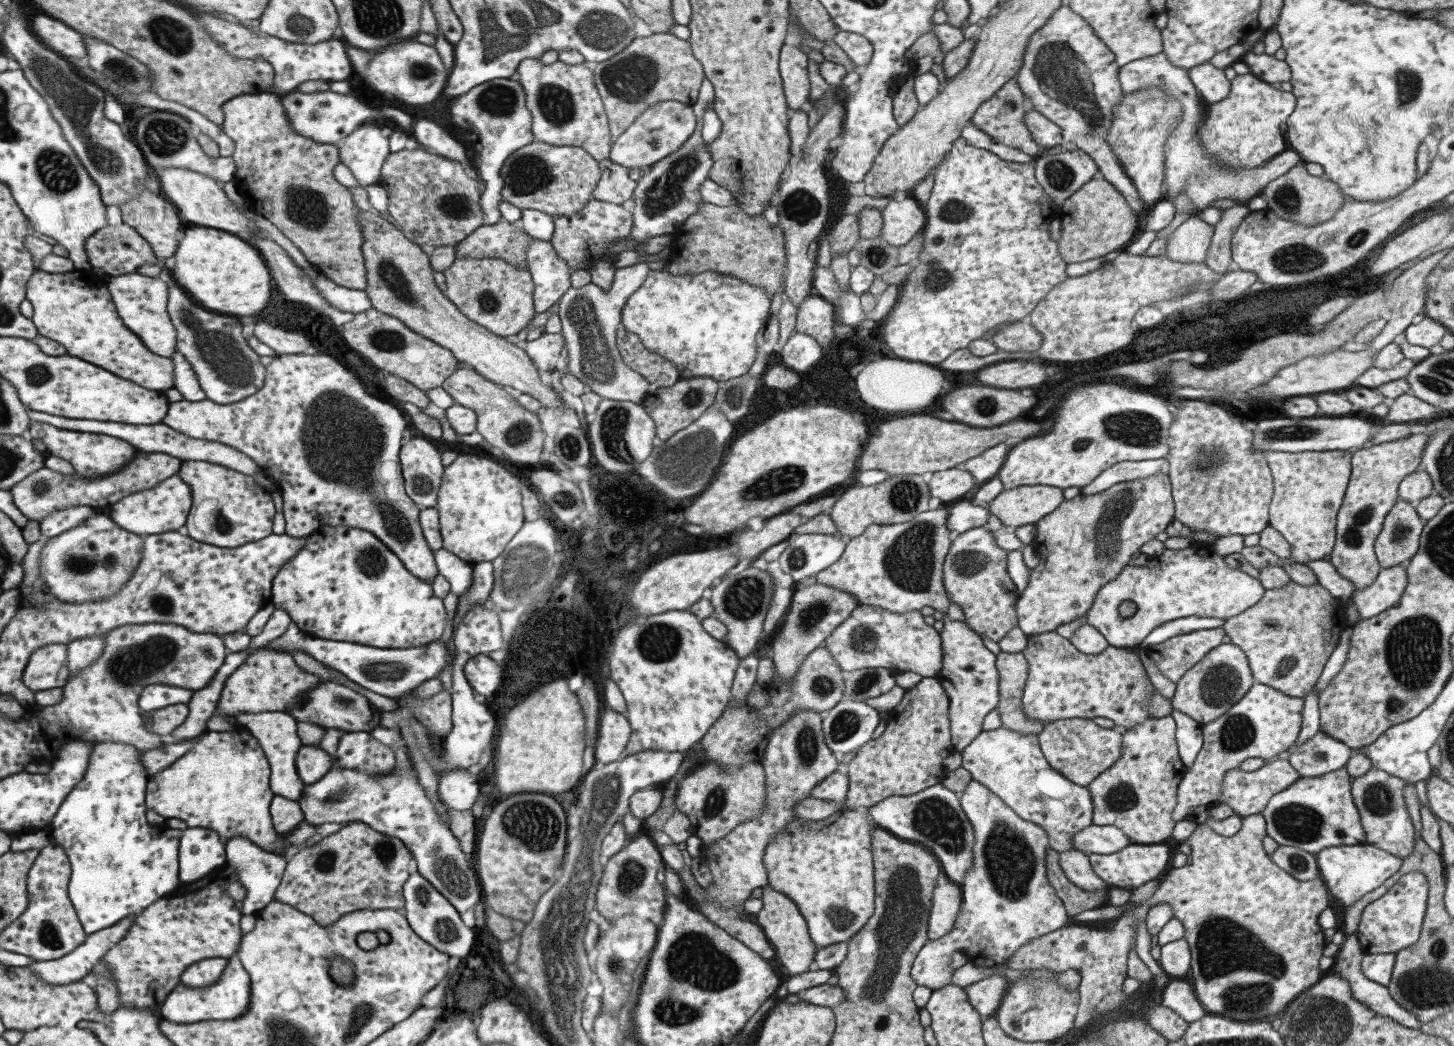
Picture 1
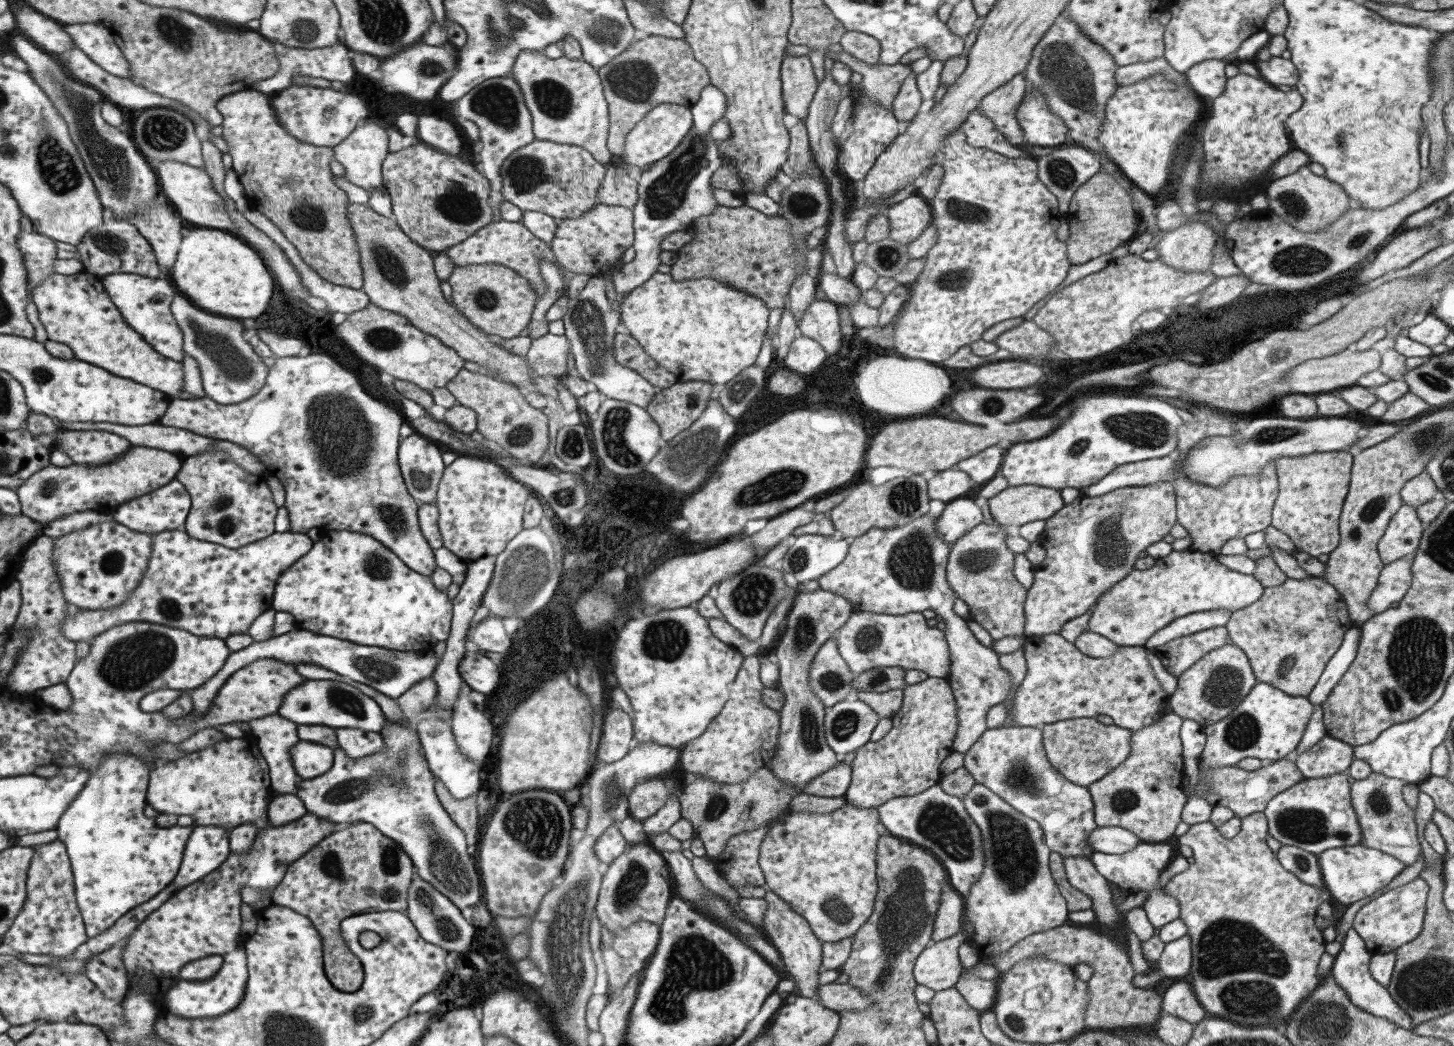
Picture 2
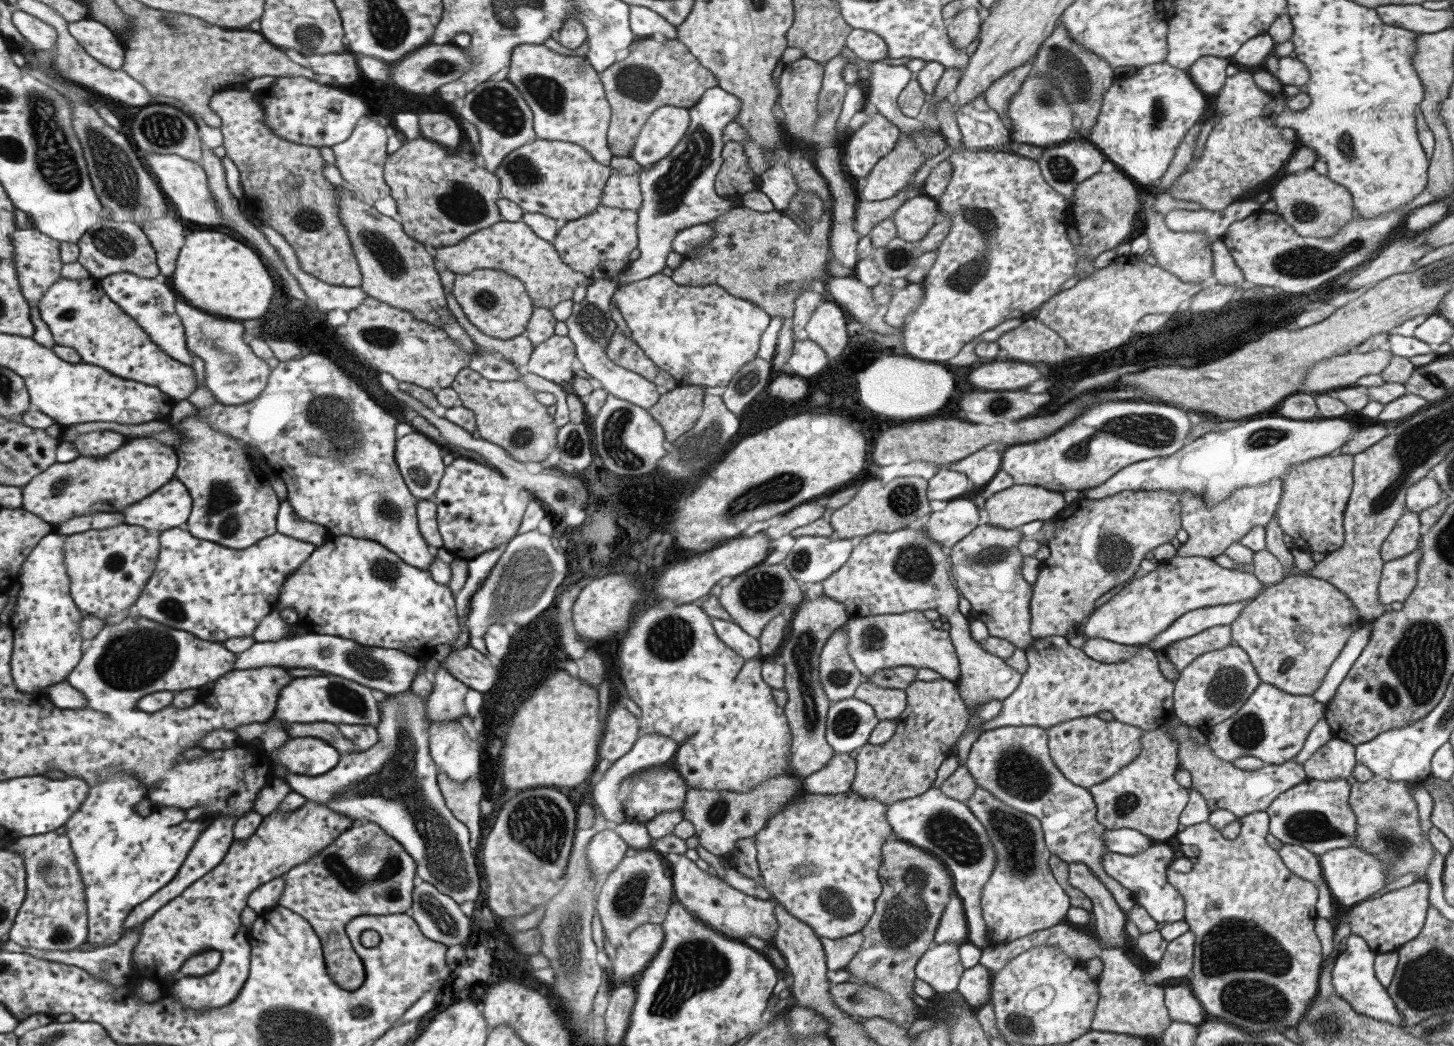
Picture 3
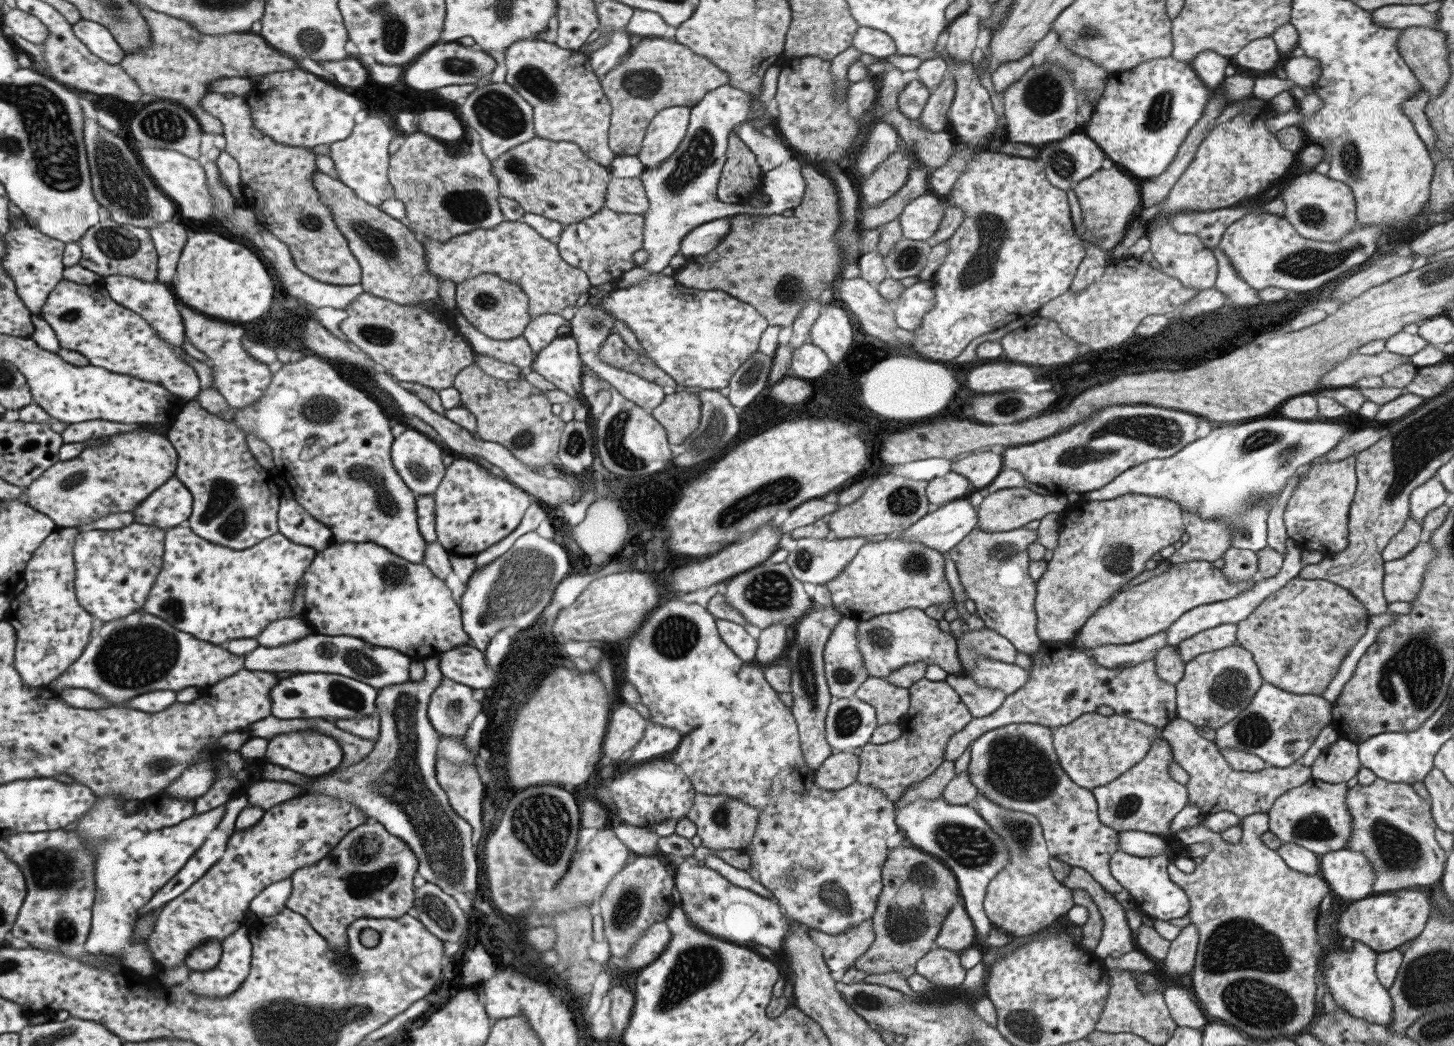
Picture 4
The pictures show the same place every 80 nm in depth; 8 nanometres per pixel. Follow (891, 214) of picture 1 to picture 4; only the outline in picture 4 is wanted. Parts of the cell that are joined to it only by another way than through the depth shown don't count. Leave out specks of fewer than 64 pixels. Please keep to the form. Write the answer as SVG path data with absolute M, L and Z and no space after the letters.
M931 192L914 198L901 211L897 220L902 238L912 241L926 241L931 238L941 224L945 209L951 206L943 196Z

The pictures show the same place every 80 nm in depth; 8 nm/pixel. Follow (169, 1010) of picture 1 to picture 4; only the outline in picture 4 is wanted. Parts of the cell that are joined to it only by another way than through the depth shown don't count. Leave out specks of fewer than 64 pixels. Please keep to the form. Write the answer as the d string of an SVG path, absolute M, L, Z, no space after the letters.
M245 926L228 936L223 942L224 953L220 964L213 970L190 972L186 980L192 984L191 992L203 998L227 998L237 992L252 971L251 930Z

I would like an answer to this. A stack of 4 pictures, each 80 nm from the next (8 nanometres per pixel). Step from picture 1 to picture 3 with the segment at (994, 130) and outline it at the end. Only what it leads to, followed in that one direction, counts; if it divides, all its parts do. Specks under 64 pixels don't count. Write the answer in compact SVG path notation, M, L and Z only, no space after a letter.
M1028 62L993 81L984 92L985 102L989 108L992 108L997 114L1006 113L1011 95L1019 90L1020 84L1029 76L1030 69L1031 63Z

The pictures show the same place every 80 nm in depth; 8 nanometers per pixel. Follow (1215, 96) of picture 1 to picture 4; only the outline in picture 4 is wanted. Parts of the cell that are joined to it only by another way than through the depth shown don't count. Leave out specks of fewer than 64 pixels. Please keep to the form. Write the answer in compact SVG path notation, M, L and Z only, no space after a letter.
M1202 50L1192 58L1190 68L1207 88L1213 89L1221 86L1225 78L1224 69L1228 64L1231 64L1230 59L1212 50Z

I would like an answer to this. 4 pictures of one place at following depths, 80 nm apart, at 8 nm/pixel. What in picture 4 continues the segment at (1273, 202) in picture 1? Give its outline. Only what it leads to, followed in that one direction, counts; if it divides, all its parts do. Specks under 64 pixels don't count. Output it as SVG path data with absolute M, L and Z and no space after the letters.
M1315 171L1297 175L1289 180L1279 197L1285 205L1283 218L1289 221L1294 231L1301 238L1321 242L1337 242L1354 228L1356 208L1349 187L1338 180L1331 180L1327 175Z

